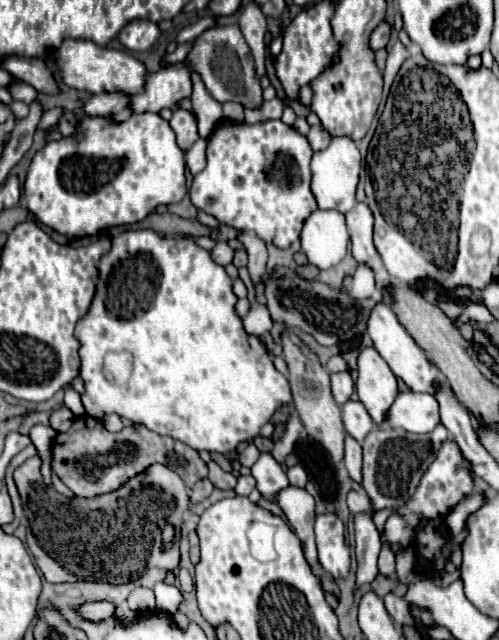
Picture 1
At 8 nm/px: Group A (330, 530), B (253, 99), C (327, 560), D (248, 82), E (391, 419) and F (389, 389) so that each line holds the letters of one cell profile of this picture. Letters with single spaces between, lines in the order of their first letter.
A C
B D
E
F

